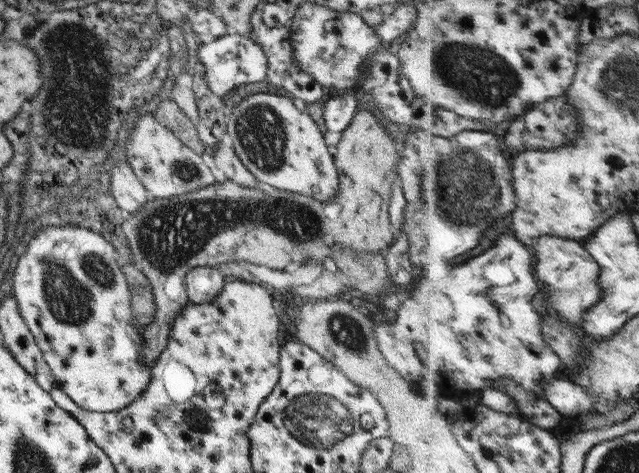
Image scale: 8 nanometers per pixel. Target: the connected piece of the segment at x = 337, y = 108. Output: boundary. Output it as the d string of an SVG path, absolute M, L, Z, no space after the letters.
M351 92L338 97L328 94L322 104L325 124L330 131L342 133L357 113L358 102Z

